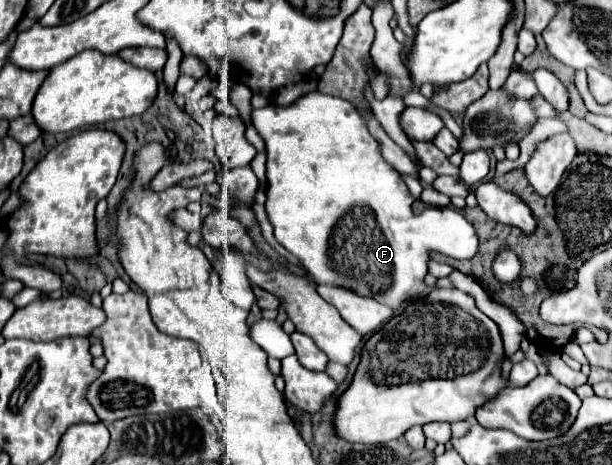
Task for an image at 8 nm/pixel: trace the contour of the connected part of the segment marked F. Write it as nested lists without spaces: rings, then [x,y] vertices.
[[[313,91],[287,107],[269,103],[253,109],[251,121],[267,145],[265,209],[273,223],[275,239],[301,261],[315,283],[347,287],[359,295],[375,297],[397,311],[405,301],[413,301],[423,293],[429,251],[439,251],[453,259],[471,259],[477,253],[473,225],[453,207],[427,207],[421,214],[413,215],[413,197],[407,185],[383,161],[379,143],[367,131],[353,103]]]

